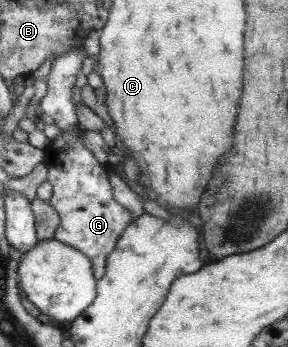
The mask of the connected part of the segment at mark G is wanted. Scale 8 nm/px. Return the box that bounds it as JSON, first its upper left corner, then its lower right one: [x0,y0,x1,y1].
[43,129,132,279]

